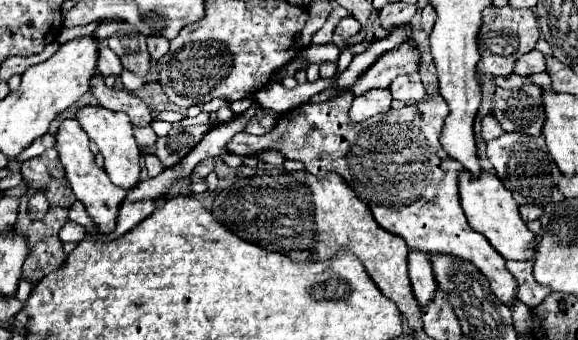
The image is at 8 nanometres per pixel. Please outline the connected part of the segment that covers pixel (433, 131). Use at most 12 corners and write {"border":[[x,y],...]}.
{"border":[[354,95],[236,133],[334,171],[408,249],[472,261],[508,307],[518,283],[460,207],[444,97],[348,121]]}

